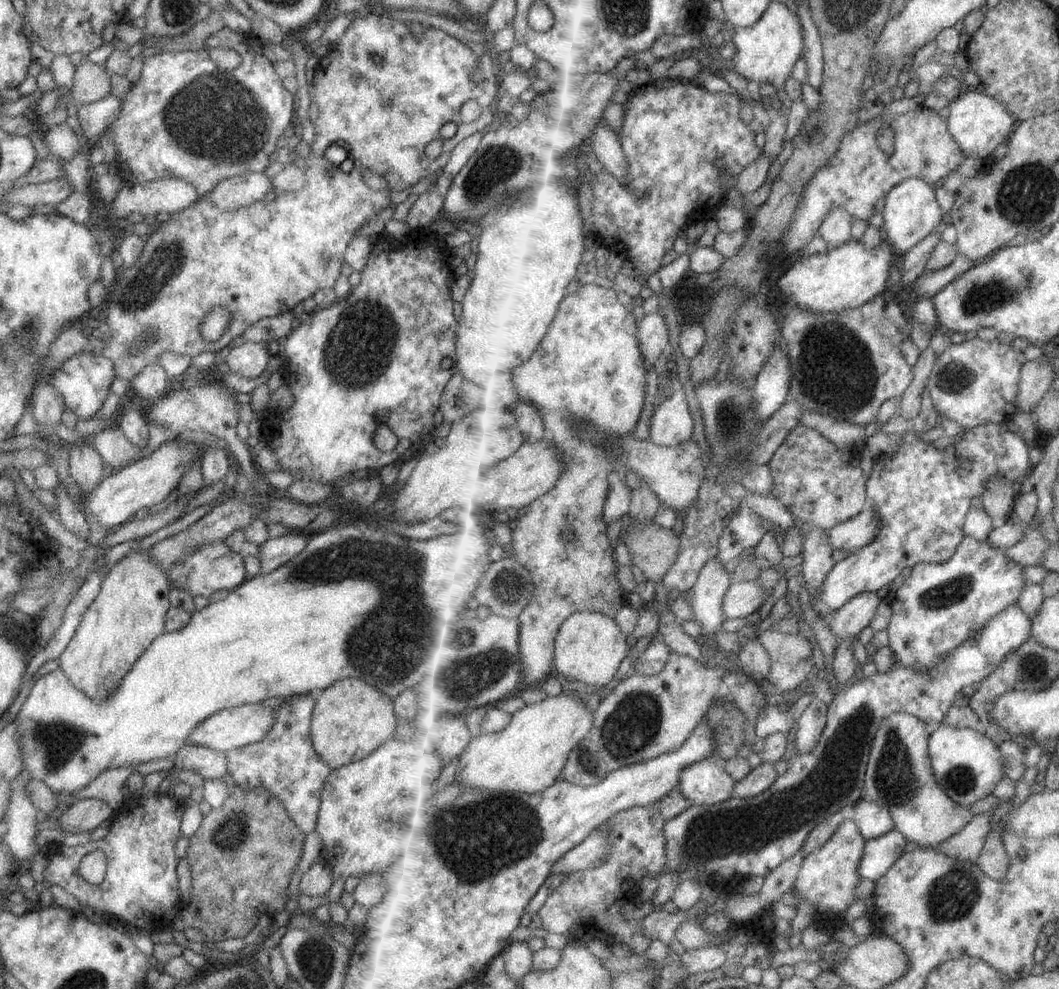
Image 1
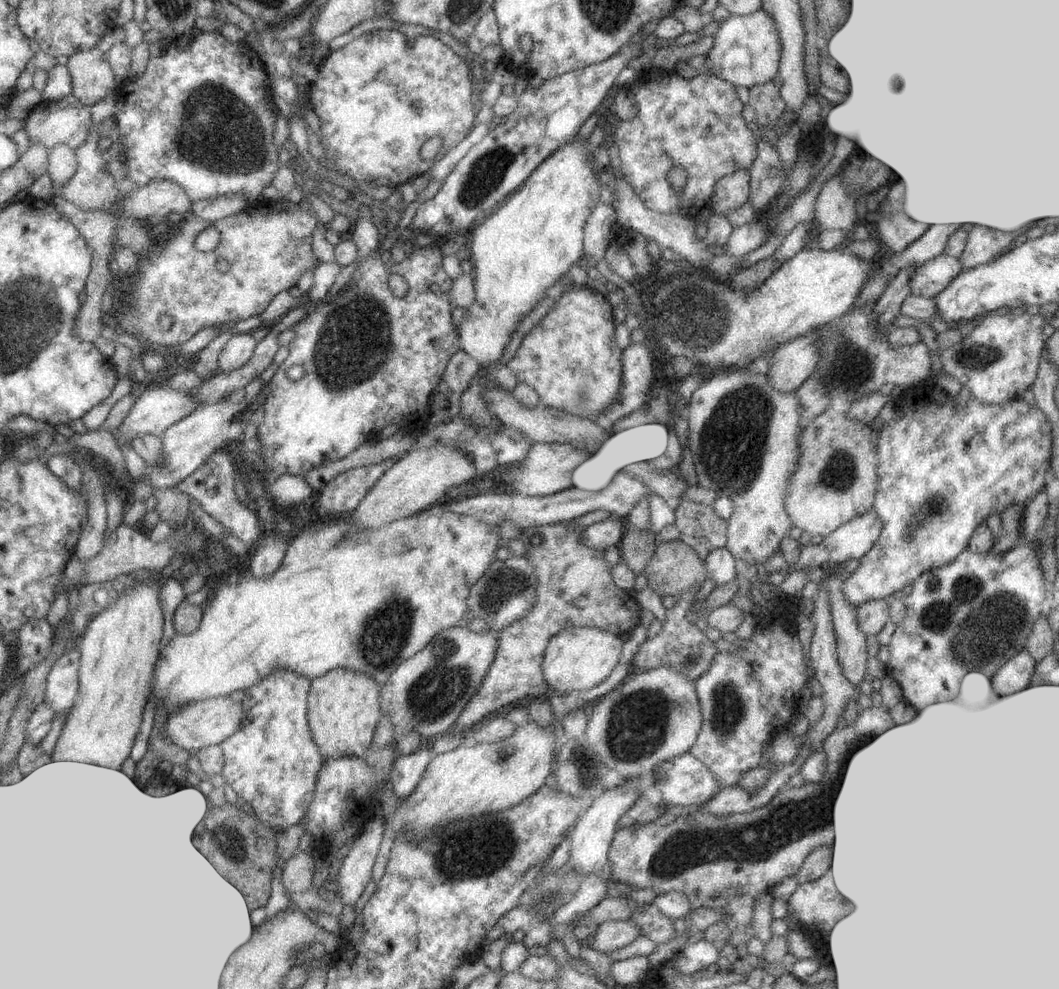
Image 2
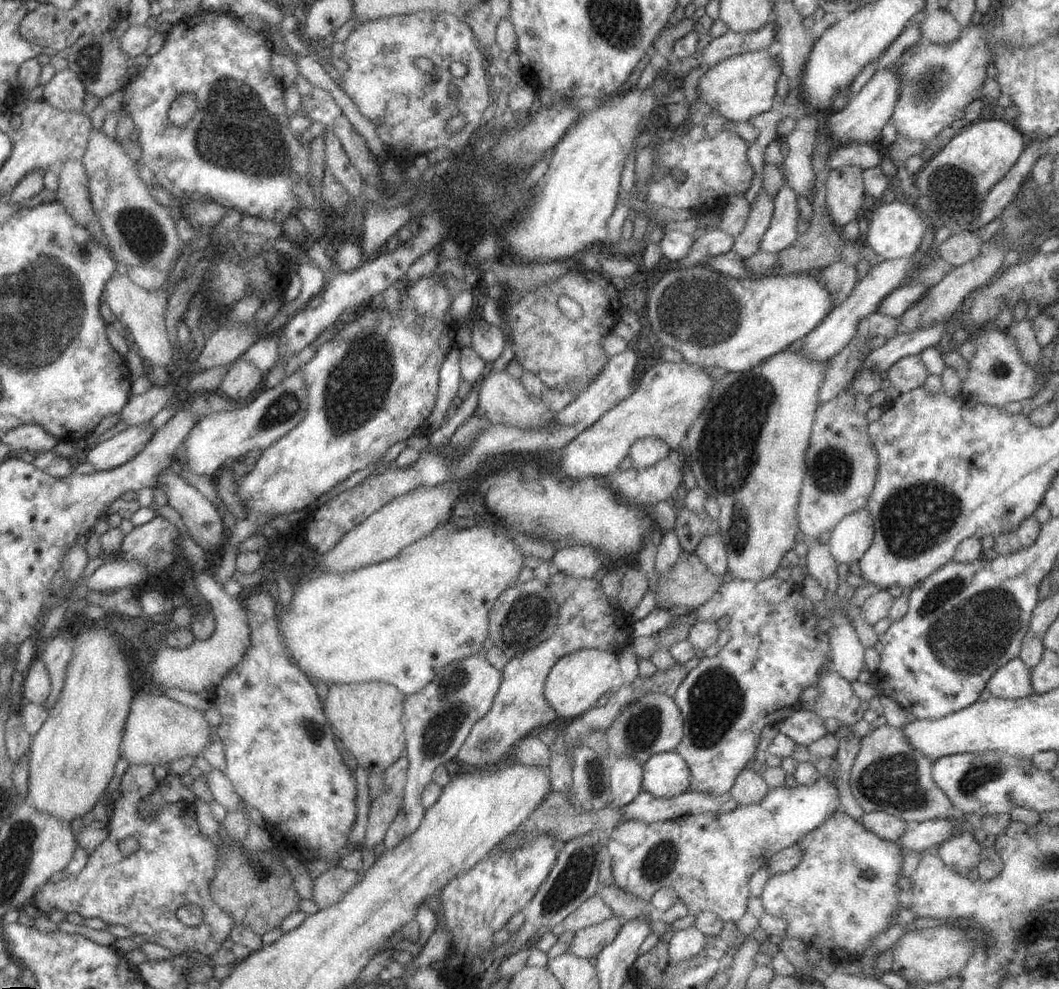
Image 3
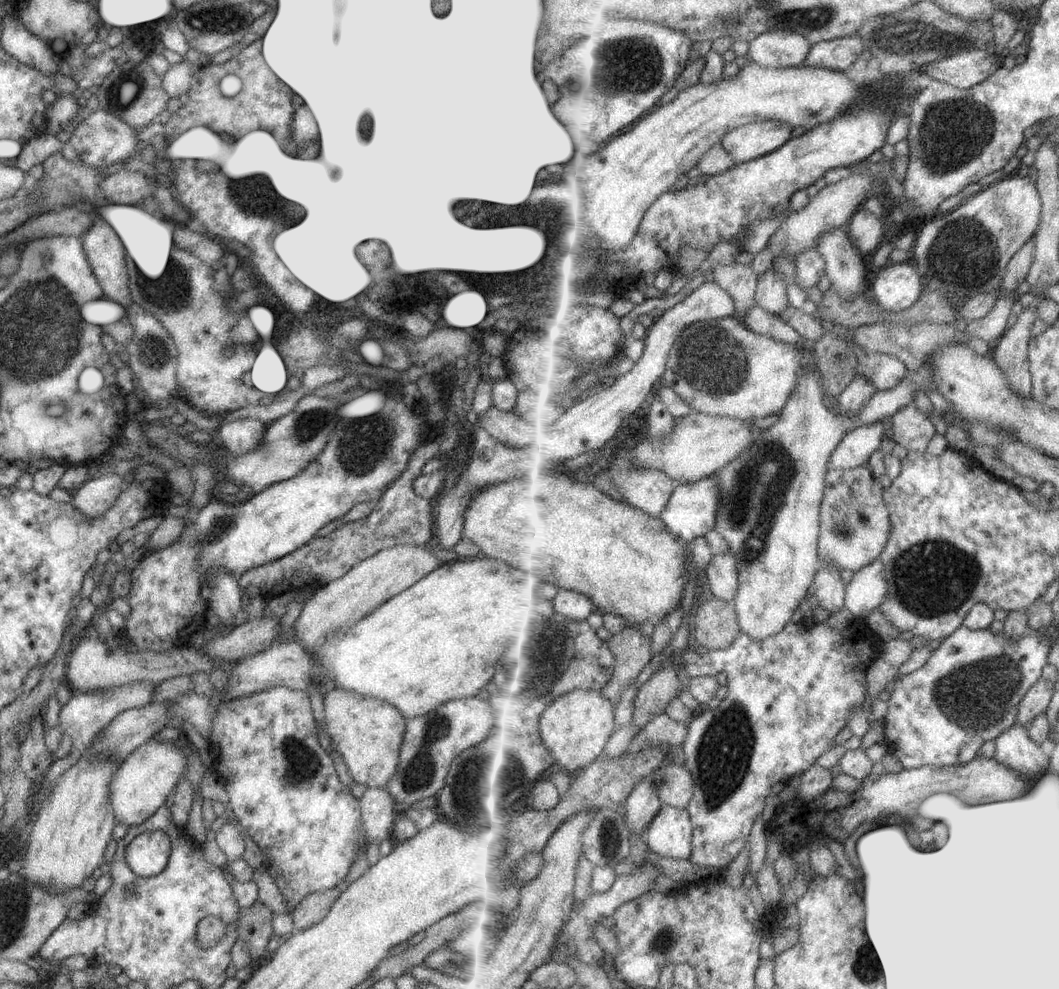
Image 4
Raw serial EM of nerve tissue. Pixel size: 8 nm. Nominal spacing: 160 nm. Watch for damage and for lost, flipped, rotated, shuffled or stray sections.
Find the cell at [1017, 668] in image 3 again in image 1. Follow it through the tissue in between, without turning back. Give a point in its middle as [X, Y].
[740, 837]

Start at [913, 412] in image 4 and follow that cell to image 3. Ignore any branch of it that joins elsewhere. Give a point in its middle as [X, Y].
[907, 374]

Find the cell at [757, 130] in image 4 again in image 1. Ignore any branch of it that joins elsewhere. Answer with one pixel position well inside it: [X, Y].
[764, 53]

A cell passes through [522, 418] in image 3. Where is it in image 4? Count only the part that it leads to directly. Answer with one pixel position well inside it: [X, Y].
[508, 428]

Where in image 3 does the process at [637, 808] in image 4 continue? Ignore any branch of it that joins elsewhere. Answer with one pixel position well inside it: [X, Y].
[625, 774]

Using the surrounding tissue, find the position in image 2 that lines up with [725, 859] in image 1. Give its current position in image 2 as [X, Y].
[720, 864]

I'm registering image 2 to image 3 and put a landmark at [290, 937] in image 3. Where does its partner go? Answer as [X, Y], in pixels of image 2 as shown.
[262, 918]

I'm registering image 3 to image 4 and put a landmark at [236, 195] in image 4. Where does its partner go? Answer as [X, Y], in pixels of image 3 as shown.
[215, 146]

